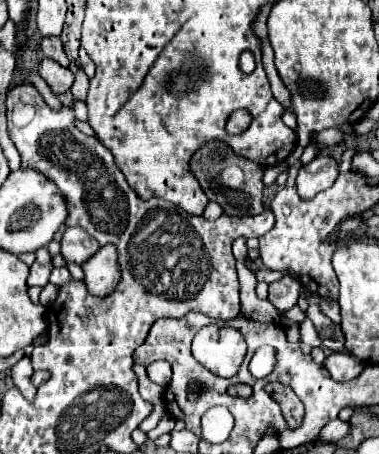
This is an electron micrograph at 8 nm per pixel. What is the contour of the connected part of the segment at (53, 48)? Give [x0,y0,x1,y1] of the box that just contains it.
[41,36,69,66]

